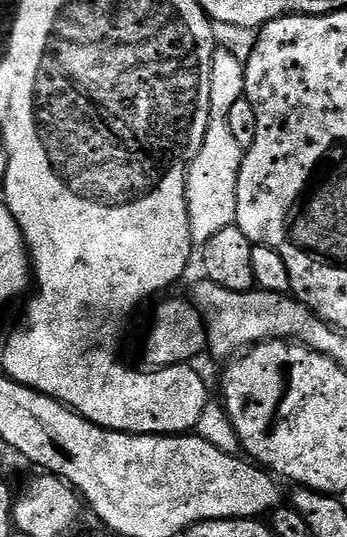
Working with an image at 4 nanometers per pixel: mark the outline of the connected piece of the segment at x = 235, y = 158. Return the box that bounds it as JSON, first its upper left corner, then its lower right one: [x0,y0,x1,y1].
[186,22,255,245]

